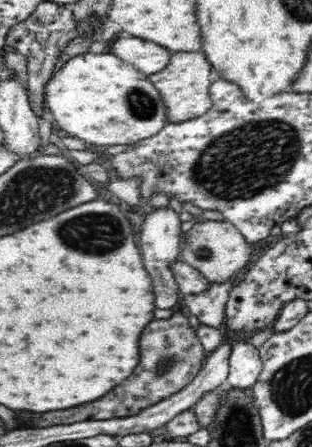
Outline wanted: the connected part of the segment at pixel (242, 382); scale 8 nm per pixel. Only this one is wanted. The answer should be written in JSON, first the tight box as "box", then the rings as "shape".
{"box":[225,339,263,390],"shape":[[[241,339],[232,345],[229,363],[225,384],[237,390],[251,390],[263,367],[259,350],[248,339]]]}

